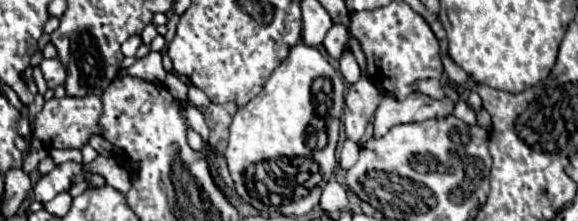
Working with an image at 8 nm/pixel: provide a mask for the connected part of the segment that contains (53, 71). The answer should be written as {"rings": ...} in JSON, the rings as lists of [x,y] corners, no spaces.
{"rings":[[[57,58],[43,60],[41,70],[43,70],[43,76],[45,76],[49,88],[57,88],[57,86],[65,84],[65,68]]]}

